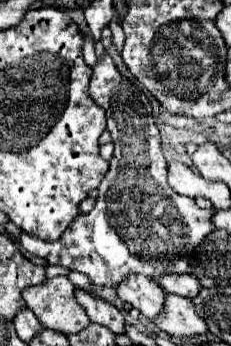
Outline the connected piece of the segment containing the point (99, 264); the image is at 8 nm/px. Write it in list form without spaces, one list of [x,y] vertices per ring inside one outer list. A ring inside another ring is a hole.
[[[107,51],[101,57],[97,57],[89,93],[93,101],[105,109],[107,131],[111,133],[111,139],[115,143],[115,153],[109,163],[109,171],[99,185],[95,207],[89,213],[79,213],[77,219],[65,229],[59,241],[49,243],[49,241],[23,233],[19,237],[21,245],[29,253],[43,257],[49,265],[63,265],[71,271],[85,273],[95,285],[107,285],[107,287],[115,287],[129,273],[141,273],[153,279],[165,273],[189,273],[191,253],[213,231],[213,225],[211,225],[213,209],[199,209],[195,205],[195,199],[187,195],[179,195],[167,185],[167,161],[161,153],[161,137],[153,119],[151,103],[141,89],[137,89],[129,79],[125,79],[117,71]]]

